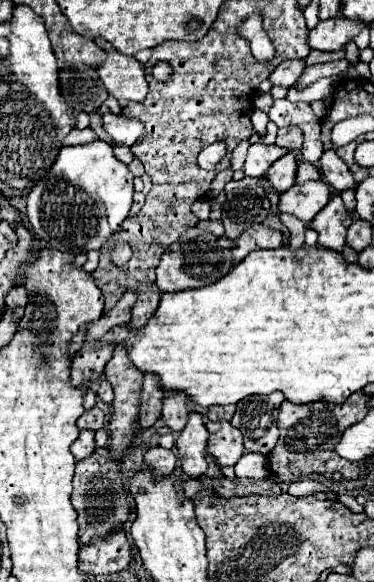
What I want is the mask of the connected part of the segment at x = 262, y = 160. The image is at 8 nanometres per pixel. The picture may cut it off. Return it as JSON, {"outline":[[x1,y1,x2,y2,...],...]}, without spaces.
{"outline":[[255,143,249,147,247,151,247,161,245,161,245,175,249,177,263,177,265,171,279,159,283,157,287,151,283,147,277,145,265,145,265,143]]}

